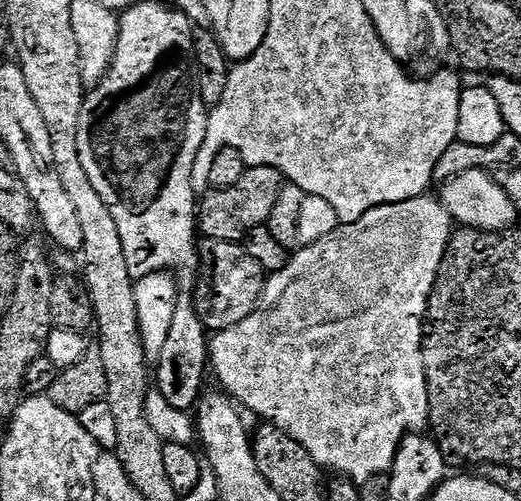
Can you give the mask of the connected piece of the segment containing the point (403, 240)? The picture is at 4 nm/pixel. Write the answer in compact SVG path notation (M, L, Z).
M424 196L397 204L378 206L365 212L361 220L342 223L333 232L329 232L325 240L317 240L317 244L309 244L294 251L287 266L266 279L258 308L249 316L245 316L241 324L218 331L209 342L209 366L214 377L215 374L219 377L220 384L224 386L220 387L244 411L252 410L253 413L260 414L264 423L281 428L286 434L293 436L293 440L297 440L297 444L307 449L309 456L313 456L315 463L324 471L336 470L336 475L356 484L371 482L386 475L404 438L408 434L426 431L431 421L423 359L423 335L427 305L435 290L435 284L439 281L439 269L443 267L443 257L447 254L447 245L451 242L453 233L451 213L443 207L438 197L431 197Z

